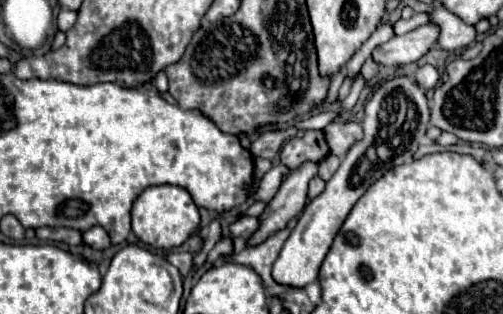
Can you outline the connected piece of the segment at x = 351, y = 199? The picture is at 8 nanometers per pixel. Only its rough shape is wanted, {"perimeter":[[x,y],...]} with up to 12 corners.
{"perimeter":[[386,80],[364,138],[304,208],[272,278],[318,280],[352,206],[426,134],[426,92]]}

